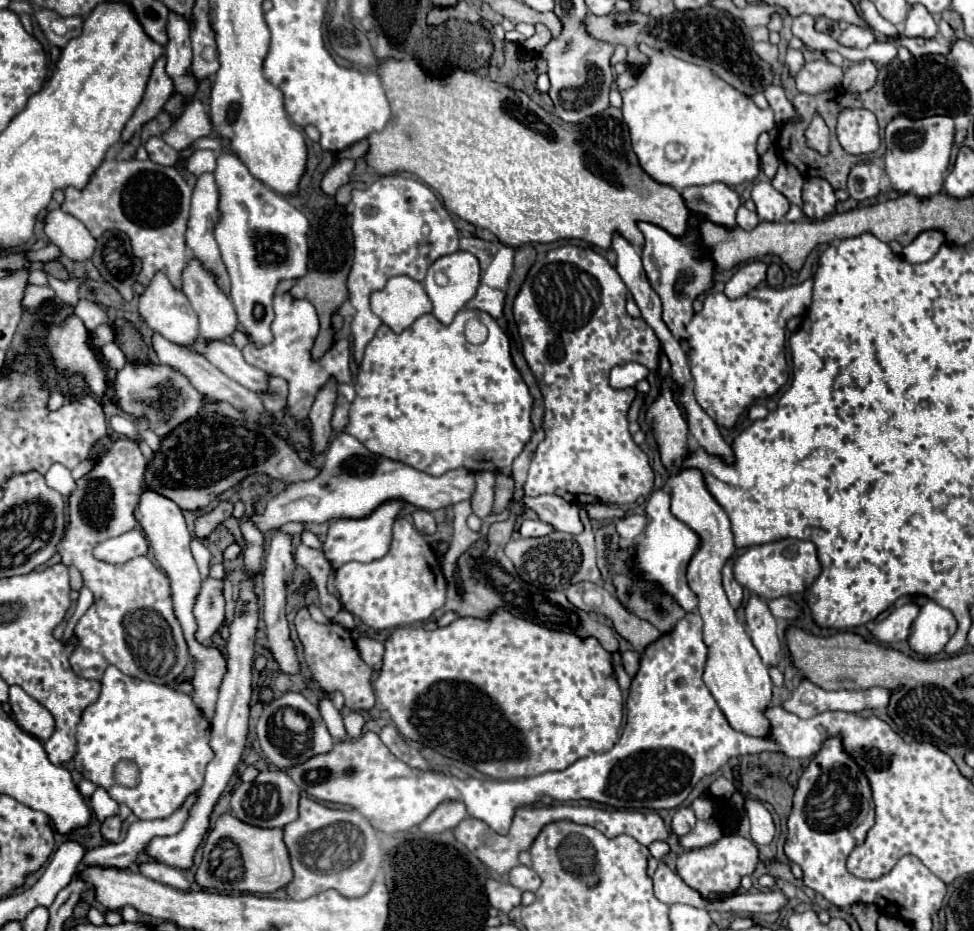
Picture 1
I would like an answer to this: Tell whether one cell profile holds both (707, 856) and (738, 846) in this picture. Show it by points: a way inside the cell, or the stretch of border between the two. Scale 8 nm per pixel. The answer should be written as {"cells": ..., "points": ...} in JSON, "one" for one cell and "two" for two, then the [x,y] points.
{"cells":"one","points":[[716,852]]}

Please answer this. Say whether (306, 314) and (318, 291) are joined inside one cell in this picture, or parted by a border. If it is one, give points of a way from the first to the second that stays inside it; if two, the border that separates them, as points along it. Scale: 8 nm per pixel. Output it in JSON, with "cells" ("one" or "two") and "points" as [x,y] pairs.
{"cells":"two","points":[[290,292],[290,295],[296,299],[311,301],[319,317],[319,333],[311,350],[312,359],[321,359],[334,346],[334,343]]}

